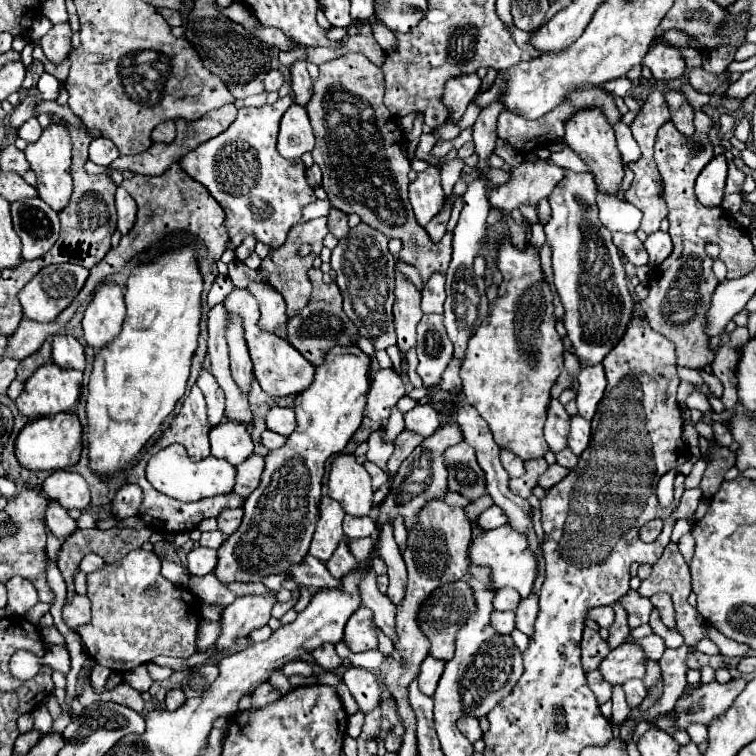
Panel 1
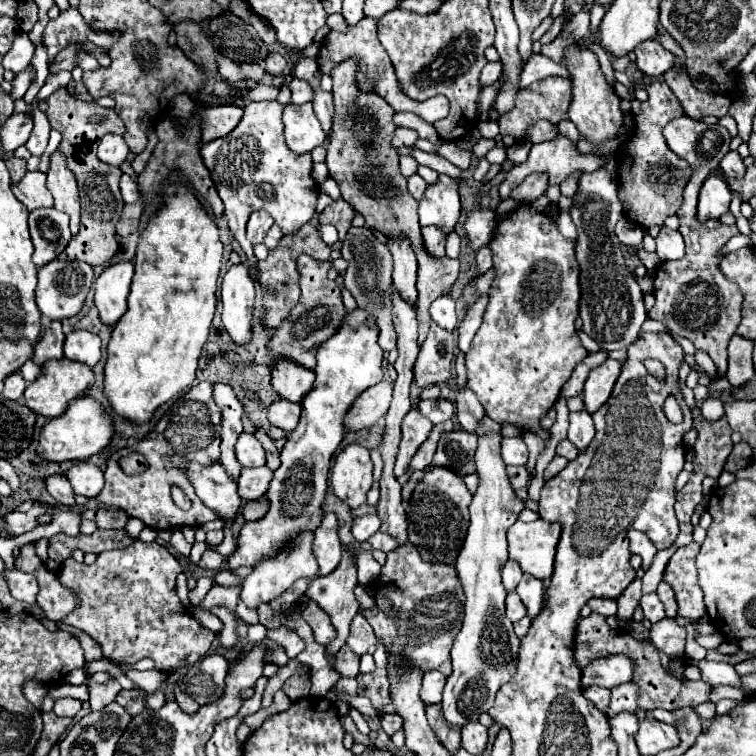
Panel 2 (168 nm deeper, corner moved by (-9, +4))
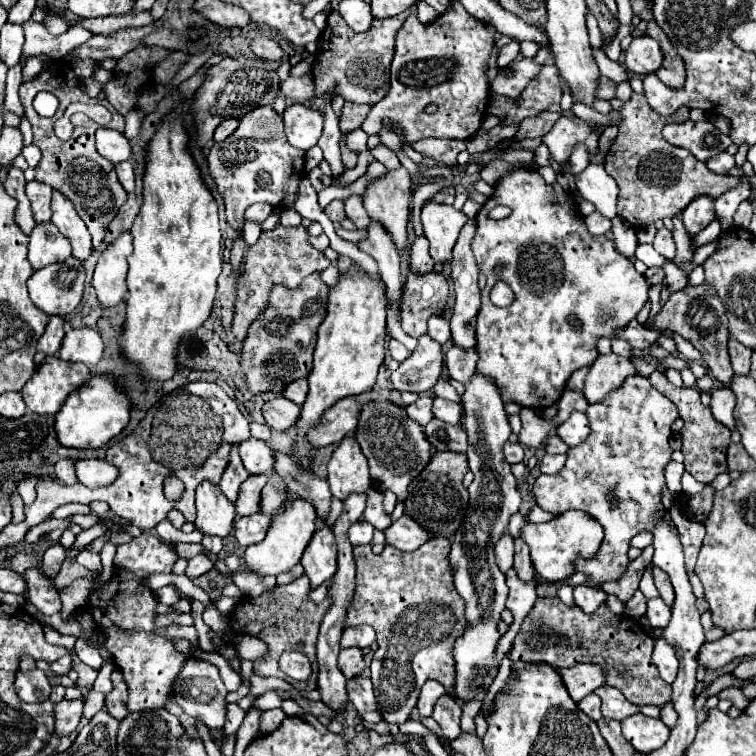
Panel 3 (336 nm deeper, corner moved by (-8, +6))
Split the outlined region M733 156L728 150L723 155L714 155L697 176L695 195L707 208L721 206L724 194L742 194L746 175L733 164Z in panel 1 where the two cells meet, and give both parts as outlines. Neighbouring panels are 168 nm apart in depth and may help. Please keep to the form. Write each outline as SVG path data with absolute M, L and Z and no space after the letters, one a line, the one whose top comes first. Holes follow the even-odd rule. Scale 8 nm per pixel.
M727 150L725 151L724 155L729 158L728 174L726 178L724 194L742 194L741 190L743 189L746 175L743 171L740 171L731 161L731 159L734 158L732 151Z
M724 154L714 155L697 176L695 195L697 195L697 200L707 208L721 206L728 174L728 162L729 158Z

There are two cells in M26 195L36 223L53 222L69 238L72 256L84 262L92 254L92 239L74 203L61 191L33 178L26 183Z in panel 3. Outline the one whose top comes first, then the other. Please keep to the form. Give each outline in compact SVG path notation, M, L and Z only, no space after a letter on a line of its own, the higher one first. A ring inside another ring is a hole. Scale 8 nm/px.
M35 178L26 183L25 191L36 223L44 223L51 219L53 190L47 183L42 183Z
M53 190L51 221L69 238L72 256L84 262L92 254L92 239L83 218L77 214L74 203L61 191Z

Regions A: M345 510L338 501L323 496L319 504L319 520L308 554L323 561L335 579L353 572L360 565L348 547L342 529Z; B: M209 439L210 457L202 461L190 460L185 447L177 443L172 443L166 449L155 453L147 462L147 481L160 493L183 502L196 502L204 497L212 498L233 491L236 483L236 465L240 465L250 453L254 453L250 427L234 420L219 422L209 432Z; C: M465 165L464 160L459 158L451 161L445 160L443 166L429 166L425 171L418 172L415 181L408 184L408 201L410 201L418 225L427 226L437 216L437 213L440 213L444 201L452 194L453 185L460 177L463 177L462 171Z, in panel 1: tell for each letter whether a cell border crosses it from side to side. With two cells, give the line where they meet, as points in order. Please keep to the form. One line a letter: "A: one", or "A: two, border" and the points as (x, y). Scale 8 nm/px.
A: two, border (344, 539), (334, 549), (328, 560), (324, 562)
B: two, border (210, 455), (213, 454), (226, 459), (235, 466)
C: two, border (440, 166), (441, 187), (446, 198)

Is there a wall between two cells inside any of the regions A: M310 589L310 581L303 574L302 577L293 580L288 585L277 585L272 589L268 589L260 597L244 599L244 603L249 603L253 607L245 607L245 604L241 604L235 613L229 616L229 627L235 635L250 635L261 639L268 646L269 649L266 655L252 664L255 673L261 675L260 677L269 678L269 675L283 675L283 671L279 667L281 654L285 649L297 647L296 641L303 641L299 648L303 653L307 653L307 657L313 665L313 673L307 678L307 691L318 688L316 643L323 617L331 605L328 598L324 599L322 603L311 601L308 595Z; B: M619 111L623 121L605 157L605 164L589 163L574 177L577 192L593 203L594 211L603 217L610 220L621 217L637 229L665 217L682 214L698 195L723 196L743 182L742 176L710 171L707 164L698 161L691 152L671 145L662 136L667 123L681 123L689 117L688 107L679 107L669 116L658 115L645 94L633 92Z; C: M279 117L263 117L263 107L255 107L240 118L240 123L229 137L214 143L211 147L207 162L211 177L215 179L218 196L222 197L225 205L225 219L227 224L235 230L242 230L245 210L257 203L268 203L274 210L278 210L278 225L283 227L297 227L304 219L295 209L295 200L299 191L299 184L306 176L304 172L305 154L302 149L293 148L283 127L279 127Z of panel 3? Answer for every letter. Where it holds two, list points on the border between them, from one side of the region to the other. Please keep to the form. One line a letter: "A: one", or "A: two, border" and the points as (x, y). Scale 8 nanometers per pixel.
A: one
B: two, border (604, 165), (604, 168), (617, 185), (616, 213), (618, 216)
C: one

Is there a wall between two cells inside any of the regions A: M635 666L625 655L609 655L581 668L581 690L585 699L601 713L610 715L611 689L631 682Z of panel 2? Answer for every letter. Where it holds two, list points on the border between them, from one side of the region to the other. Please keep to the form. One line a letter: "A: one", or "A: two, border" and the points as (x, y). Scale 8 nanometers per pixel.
A: two, border (610, 689), (592, 685), (583, 692)

